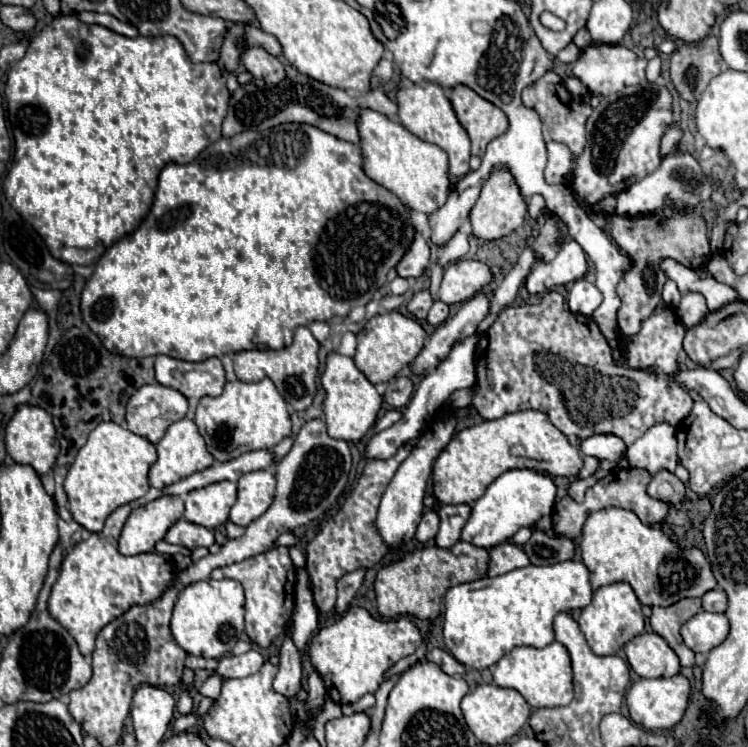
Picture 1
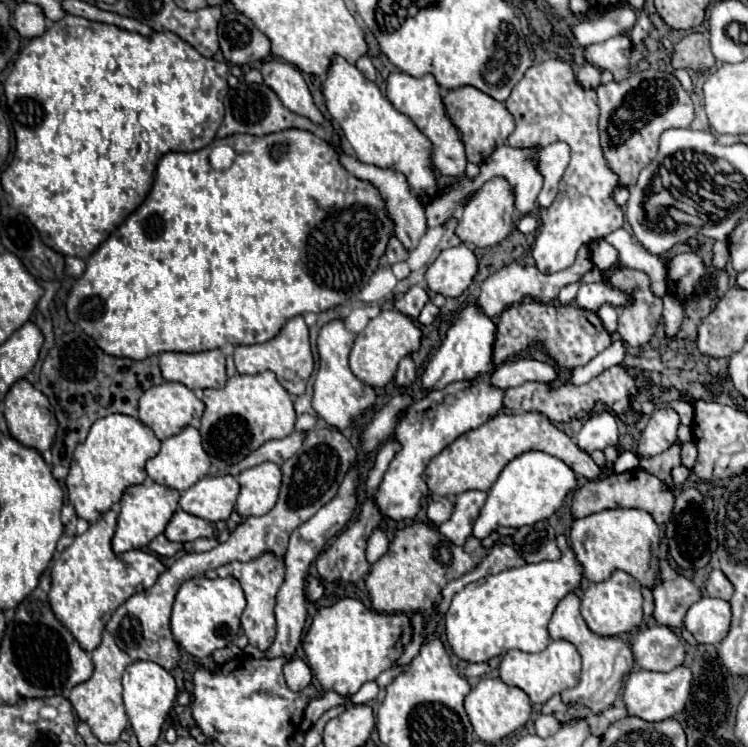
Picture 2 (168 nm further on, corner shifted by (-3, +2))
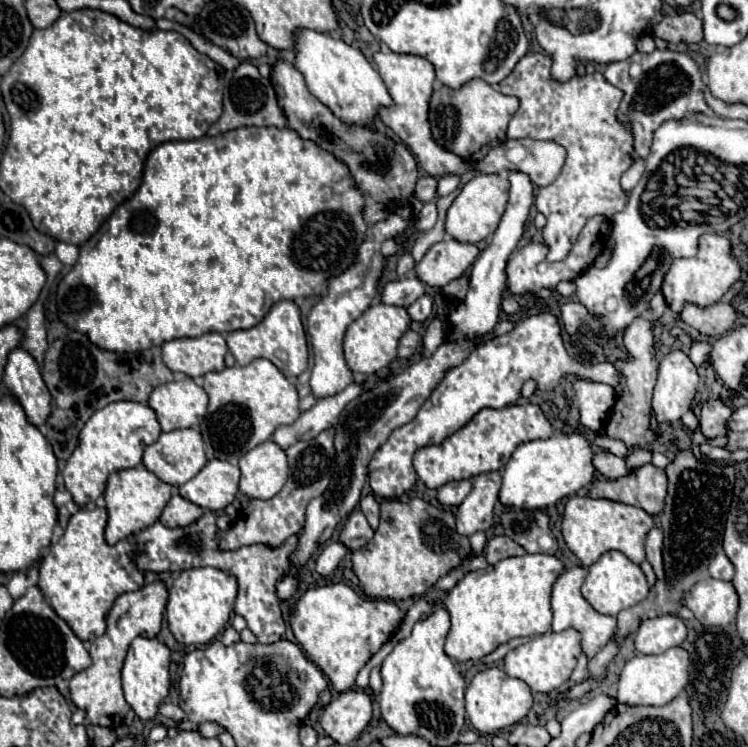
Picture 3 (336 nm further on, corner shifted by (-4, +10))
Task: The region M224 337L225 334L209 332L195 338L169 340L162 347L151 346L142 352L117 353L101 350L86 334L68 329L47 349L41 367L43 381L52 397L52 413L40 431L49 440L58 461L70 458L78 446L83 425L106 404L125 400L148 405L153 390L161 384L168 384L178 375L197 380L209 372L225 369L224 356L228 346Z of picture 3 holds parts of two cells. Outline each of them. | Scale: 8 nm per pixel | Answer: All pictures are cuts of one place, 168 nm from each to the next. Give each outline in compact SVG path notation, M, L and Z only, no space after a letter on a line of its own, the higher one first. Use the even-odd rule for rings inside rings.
M68 329L64 336L55 339L44 358L41 371L52 397L52 413L40 431L49 440L58 461L70 458L78 446L83 425L94 412L122 400L148 405L150 394L157 386L168 384L178 376L163 363L160 346L137 353L110 352L101 350L86 334L74 329Z
M209 332L195 338L177 338L169 340L162 345L163 363L173 373L181 376L189 376L194 380L201 379L209 372L217 372L225 369L224 356L228 352L225 334L218 332Z

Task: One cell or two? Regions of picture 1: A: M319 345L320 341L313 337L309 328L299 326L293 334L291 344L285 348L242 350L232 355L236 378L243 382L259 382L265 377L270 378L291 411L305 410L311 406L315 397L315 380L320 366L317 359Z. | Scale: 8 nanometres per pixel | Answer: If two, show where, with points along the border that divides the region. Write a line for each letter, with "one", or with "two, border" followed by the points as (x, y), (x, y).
A: one

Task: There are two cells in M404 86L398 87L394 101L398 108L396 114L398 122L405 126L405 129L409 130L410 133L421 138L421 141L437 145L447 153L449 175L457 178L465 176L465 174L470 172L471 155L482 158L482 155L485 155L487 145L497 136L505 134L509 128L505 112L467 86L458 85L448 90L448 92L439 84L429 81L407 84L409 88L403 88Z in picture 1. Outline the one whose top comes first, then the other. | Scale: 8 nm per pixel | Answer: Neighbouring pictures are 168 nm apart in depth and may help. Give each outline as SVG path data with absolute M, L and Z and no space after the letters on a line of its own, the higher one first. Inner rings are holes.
M429 81L407 84L409 88L403 88L404 86L398 87L394 101L398 108L396 114L398 122L410 133L421 138L421 141L442 148L447 153L449 175L462 178L470 172L471 144L465 128L458 122L457 115L453 111L447 90Z
M464 85L448 90L447 95L458 122L469 136L471 155L482 158L487 145L507 132L509 122L505 112Z

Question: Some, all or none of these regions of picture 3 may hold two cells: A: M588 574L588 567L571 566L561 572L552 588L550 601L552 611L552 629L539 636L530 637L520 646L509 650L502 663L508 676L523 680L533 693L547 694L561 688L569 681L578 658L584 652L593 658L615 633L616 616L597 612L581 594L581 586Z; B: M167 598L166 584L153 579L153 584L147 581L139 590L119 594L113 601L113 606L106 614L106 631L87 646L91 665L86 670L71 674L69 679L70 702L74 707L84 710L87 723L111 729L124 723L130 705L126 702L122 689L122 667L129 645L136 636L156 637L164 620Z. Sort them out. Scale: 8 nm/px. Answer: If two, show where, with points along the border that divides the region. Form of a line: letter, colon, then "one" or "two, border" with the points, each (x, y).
A: two, border (551, 630), (561, 631), (567, 627), (572, 627), (580, 635), (580, 646), (583, 651)
B: one

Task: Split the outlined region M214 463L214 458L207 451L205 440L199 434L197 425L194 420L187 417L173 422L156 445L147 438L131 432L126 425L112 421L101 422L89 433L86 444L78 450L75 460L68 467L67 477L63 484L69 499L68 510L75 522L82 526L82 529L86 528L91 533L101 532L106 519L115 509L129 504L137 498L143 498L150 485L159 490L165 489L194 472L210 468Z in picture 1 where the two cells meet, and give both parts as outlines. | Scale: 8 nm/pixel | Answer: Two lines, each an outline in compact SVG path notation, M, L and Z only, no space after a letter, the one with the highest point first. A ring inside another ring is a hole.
M187 417L173 422L167 428L161 441L156 444L156 452L157 461L153 464L152 469L149 469L148 477L149 485L159 490L175 484L182 478L187 478L187 476L194 474L194 472L210 468L215 463L213 456L207 451L205 440L199 434L194 420L190 420Z
M106 421L89 433L75 460L68 467L63 488L67 492L68 510L75 522L91 533L101 532L112 512L147 494L149 469L157 461L156 445L128 430L126 425Z

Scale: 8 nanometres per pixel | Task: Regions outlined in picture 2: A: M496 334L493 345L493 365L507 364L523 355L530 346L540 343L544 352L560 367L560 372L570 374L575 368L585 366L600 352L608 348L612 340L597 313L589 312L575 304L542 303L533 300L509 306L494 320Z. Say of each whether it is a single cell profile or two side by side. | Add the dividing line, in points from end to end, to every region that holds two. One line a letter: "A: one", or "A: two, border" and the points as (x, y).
A: one

